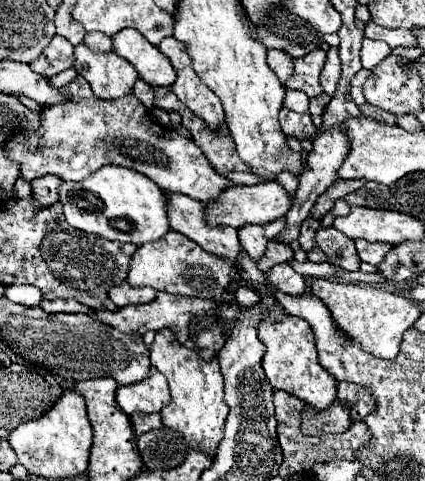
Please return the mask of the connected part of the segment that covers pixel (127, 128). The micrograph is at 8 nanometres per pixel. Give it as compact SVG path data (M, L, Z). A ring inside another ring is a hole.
M81 76L59 90L61 94L69 94L69 102L45 106L39 130L19 132L5 142L5 154L21 166L23 180L31 182L45 174L61 180L83 180L107 164L117 164L141 172L163 190L187 194L203 204L213 202L221 190L231 186L227 178L209 166L193 140L153 122L143 104L135 100L135 94L119 100L101 100Z

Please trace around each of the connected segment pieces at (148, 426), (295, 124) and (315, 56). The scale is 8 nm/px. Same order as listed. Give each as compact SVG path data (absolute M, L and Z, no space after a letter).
M133 414L131 416L133 430L157 430L161 428L161 416L159 414Z
M283 108L283 110L281 110L279 122L281 122L281 126L283 126L283 132L285 132L287 136L295 136L297 140L303 140L303 138L313 140L315 134L321 130L321 128L313 126L309 114L297 114L297 112L289 110L289 108Z
M313 50L313 54L305 54L305 58L291 58L291 60L293 60L293 74L289 76L285 88L301 90L309 98L319 96L323 92L319 84L319 74L325 64L325 52Z

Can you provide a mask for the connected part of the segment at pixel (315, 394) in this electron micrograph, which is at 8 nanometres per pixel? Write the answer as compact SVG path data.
M285 316L283 322L261 322L259 326L259 338L267 346L263 356L263 372L269 380L269 384L275 390L289 392L297 398L301 398L305 404L309 404L315 410L325 410L335 400L335 378L319 364L317 348L315 348L315 336L311 326L297 316Z

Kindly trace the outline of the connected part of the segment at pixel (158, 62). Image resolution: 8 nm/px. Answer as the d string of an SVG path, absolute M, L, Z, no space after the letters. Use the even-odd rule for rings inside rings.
M133 28L119 30L113 36L113 52L131 62L139 78L149 86L171 86L175 82L175 70L169 58Z

